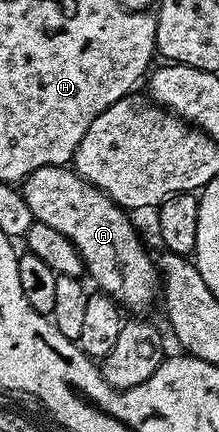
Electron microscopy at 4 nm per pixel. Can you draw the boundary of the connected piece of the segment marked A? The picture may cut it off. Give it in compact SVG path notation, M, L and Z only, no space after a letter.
M70 166L42 167L37 169L21 184L24 201L29 205L31 218L36 223L49 225L49 229L57 229L67 240L78 249L83 258L86 274L91 274L91 279L96 283L102 294L111 296L120 308L131 313L143 313L151 302L158 300L161 295L161 280L156 260L151 259L145 244L139 240L135 227L124 208L119 207L101 189L92 183L86 183Z

